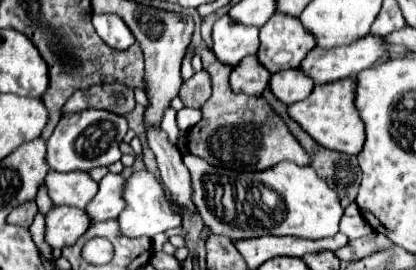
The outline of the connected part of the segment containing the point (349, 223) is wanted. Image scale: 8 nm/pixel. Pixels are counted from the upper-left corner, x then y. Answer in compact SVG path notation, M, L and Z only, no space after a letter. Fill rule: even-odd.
M342 216L340 220L340 232L346 234L350 240L360 238L366 234L372 234L372 228L362 220L362 216Z

